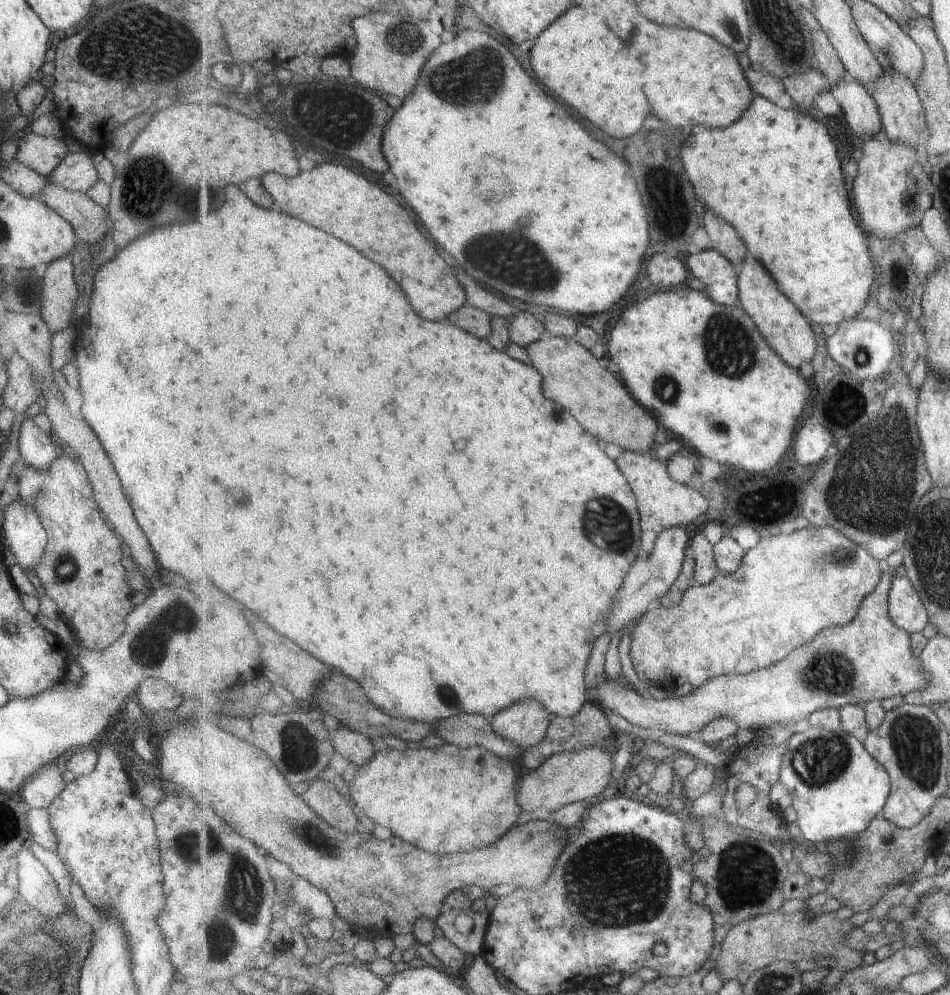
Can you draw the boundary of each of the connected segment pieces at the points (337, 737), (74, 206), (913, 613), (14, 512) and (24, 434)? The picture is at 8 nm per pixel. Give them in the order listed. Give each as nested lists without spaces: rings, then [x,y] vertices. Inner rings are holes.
[[[340,728],[329,732],[329,740],[336,752],[340,753],[348,762],[356,767],[366,765],[374,756],[373,746],[367,735],[353,732],[347,728]]]
[[[46,178],[38,199],[72,226],[79,243],[91,244],[110,234],[108,211],[85,193],[65,190]]]
[[[895,578],[889,595],[889,614],[892,621],[909,634],[922,633],[930,623],[928,610],[909,578]]]
[[[18,496],[4,511],[2,531],[8,549],[23,571],[31,570],[40,559],[47,537],[32,504]]]
[[[32,418],[23,419],[18,429],[18,456],[25,465],[46,469],[56,457],[57,448],[48,433],[41,430]]]

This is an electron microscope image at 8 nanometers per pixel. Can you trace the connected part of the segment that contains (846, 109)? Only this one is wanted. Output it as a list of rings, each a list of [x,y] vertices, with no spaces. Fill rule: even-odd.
[[[846,72],[844,77],[833,86],[831,92],[842,106],[844,118],[855,136],[862,139],[866,135],[876,137],[883,130],[881,113],[871,90],[853,78],[849,72]]]

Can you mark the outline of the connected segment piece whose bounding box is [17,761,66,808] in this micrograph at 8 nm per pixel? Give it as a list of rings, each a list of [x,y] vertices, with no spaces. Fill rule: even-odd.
[[[55,761],[46,763],[23,782],[17,796],[21,796],[29,808],[46,808],[63,790],[66,783],[61,779],[56,765]]]

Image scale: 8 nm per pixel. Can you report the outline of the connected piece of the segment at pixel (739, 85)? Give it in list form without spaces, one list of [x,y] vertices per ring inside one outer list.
[[[645,16],[641,20],[643,22],[635,26],[633,38],[621,38],[629,48],[627,56],[637,58],[625,60],[629,64],[621,64],[621,70],[637,74],[641,82],[645,82],[649,114],[657,114],[661,120],[677,128],[687,128],[693,124],[725,128],[737,122],[755,98],[737,54],[719,44],[715,38],[709,38],[709,35],[697,30],[659,26],[649,22]]]

